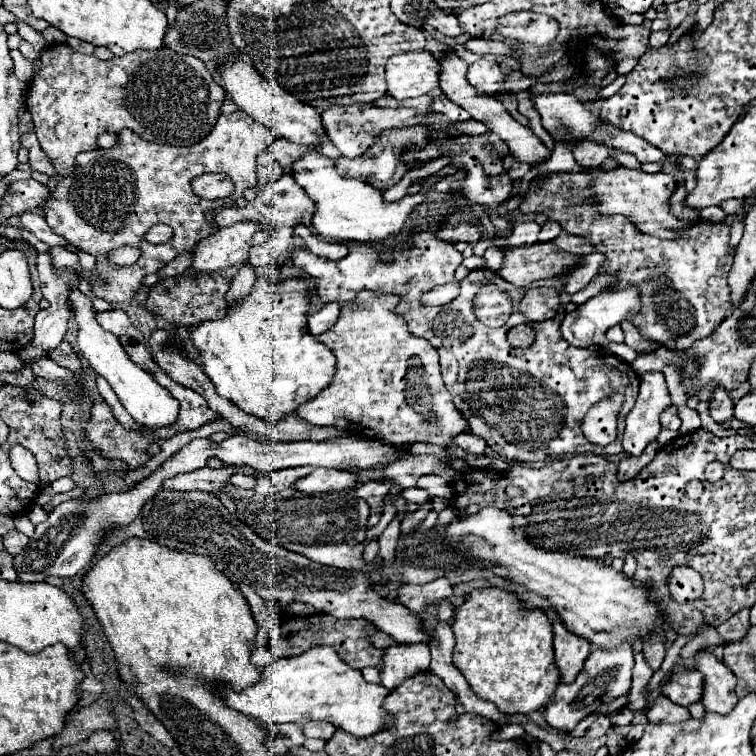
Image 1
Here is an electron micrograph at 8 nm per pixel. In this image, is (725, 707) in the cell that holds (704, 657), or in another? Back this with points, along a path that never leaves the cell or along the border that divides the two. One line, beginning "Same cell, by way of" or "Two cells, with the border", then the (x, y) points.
Same cell, by way of (723, 678), (725, 698)

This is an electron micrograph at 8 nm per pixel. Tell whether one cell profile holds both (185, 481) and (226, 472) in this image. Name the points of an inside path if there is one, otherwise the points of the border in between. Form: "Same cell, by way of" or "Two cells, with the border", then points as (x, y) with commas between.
Same cell, by way of (206, 476)

